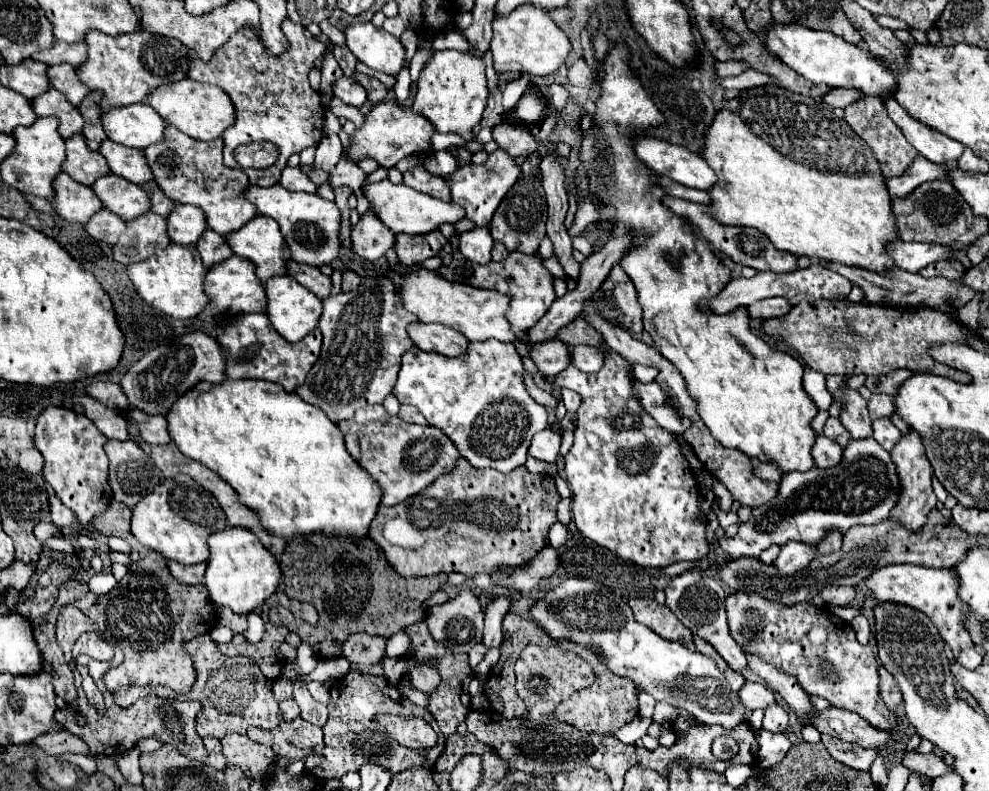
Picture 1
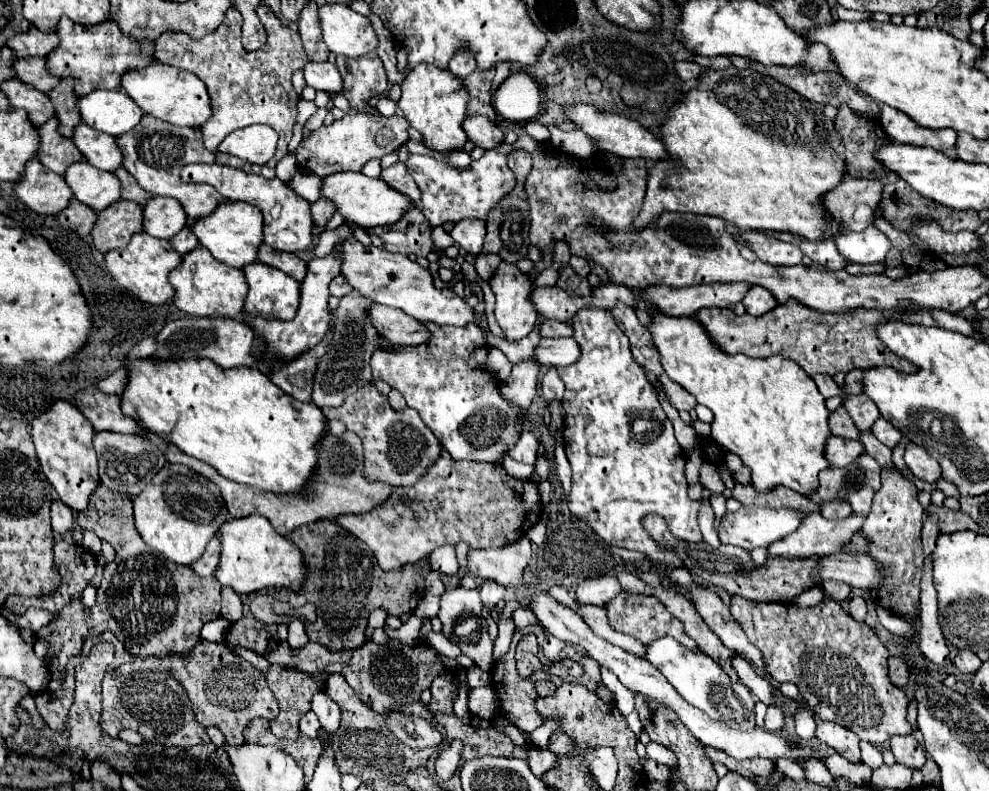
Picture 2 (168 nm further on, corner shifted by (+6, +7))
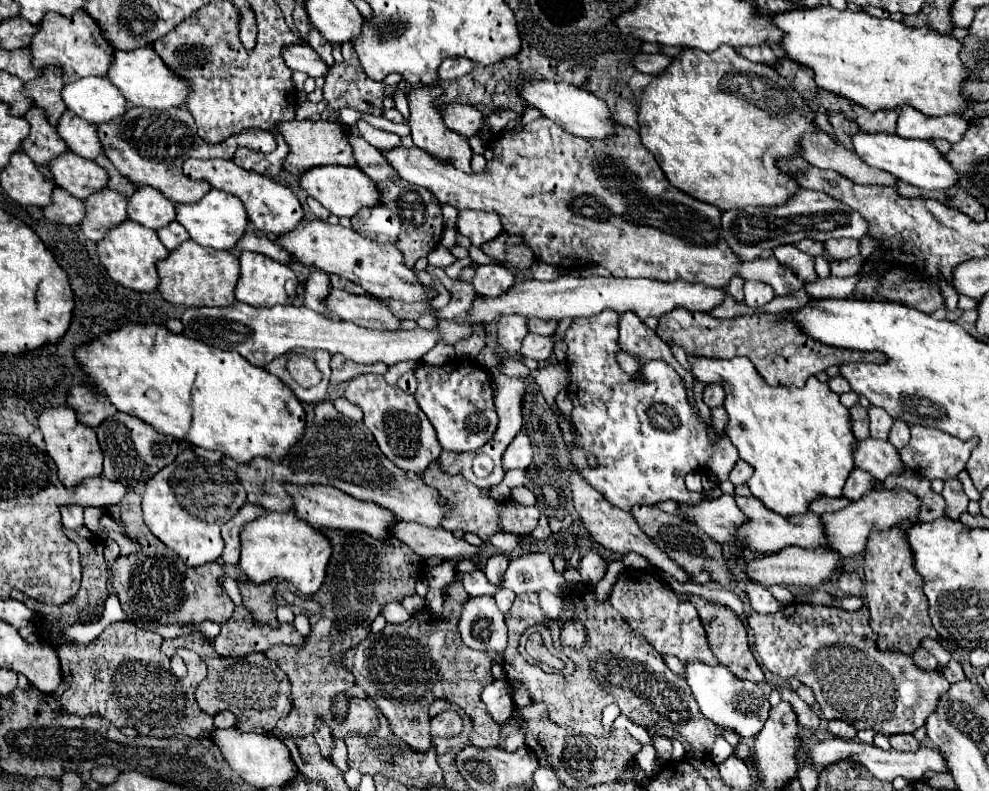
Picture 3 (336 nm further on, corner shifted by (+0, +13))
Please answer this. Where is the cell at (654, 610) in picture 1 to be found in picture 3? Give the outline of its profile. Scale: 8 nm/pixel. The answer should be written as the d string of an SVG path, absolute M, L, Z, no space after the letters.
M624 570L610 594L612 606L620 612L624 622L640 632L660 654L672 654L682 662L702 662L708 666L716 666L718 660L708 648L708 640L700 622L696 608L690 602L678 600L670 586L660 582L656 576L642 570Z

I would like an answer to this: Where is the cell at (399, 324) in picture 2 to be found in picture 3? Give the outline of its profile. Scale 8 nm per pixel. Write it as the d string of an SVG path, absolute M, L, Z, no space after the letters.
M330 288L324 304L340 320L354 322L356 326L374 330L396 330L400 326L400 320L394 318L394 314L382 302L370 296L354 296L344 290Z

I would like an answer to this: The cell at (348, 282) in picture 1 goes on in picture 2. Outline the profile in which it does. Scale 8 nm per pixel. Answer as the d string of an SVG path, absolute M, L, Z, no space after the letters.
M340 274L340 276L336 276L332 282L330 282L330 294L332 296L336 296L336 298L342 298L342 296L346 296L348 294L348 290L352 290L352 286L348 284L348 280Z

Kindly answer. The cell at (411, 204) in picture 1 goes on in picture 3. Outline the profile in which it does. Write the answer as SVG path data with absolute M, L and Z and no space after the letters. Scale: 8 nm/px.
M356 166L310 168L298 176L298 184L302 190L308 192L308 196L316 198L334 216L352 218L358 214L360 208L372 208L374 204L378 204L378 190L374 188L374 182L368 176L362 176L362 172L358 172Z

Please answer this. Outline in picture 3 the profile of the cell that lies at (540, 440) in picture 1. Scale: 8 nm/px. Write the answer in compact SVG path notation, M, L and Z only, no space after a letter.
M518 434L510 446L506 448L504 456L502 456L502 468L504 472L514 470L514 468L522 468L526 470L532 464L532 444L530 438L526 434Z

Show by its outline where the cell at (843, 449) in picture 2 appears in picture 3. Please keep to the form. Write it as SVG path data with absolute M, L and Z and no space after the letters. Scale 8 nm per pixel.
M868 438L864 442L858 442L854 462L880 482L884 482L888 476L900 476L906 472L906 464L900 460L898 450L888 440L884 442Z

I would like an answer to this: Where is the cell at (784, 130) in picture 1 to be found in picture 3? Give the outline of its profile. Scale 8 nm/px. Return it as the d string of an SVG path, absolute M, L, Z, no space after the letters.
M720 46L714 52L702 52L696 48L682 50L638 98L640 140L656 156L656 162L670 184L722 212L738 206L782 204L782 200L798 188L790 176L778 172L776 158L798 154L798 140L802 134L816 128L812 118L814 112L806 100L802 100L802 96L798 96L776 70L746 60L730 46Z

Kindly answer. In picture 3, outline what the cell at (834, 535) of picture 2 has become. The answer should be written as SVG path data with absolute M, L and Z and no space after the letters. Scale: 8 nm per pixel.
M880 486L876 490L870 490L864 494L860 500L852 502L848 508L838 510L838 512L826 512L822 514L822 520L826 520L826 530L830 532L830 540L834 540L834 550L840 552L842 556L854 556L862 554L866 548L868 534L876 528L892 528L896 524L904 522L918 522L918 512L920 512L920 498L906 488L886 488Z

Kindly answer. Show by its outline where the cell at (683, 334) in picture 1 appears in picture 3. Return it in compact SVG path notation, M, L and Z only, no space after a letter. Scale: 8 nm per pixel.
M694 356L688 358L692 372L700 382L706 382L706 374L710 374L712 382L718 382L726 390L726 402L724 408L728 412L728 426L726 434L732 440L732 444L738 448L740 458L748 462L754 468L752 478L748 480L750 492L762 500L762 504L780 514L780 516L794 516L808 512L808 506L818 496L830 496L840 498L844 482L848 474L854 468L854 448L856 438L852 434L852 420L850 410L840 402L838 394L834 394L828 384L820 382L818 378L808 378L808 384L804 388L796 386L768 386L752 368L750 360L746 358L730 358L730 360L694 360Z

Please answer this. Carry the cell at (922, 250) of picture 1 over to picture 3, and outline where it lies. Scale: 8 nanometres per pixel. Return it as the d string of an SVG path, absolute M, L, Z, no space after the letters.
M838 238L838 240L826 240L824 242L824 258L826 258L828 264L838 262L838 260L848 260L856 254L860 254L858 240Z

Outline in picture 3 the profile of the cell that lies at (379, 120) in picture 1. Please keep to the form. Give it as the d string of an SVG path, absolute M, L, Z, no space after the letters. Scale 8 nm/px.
M290 120L290 122L278 122L276 128L288 144L288 154L284 158L284 170L288 170L294 176L300 176L302 170L308 170L314 166L326 166L326 164L354 166L354 156L350 152L350 144L346 142L346 134L350 132L348 126L340 126L332 120L318 120L318 122Z

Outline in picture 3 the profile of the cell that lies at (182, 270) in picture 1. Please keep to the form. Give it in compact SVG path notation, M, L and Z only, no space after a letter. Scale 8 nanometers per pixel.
M126 220L114 228L108 230L108 234L96 244L96 252L98 252L98 260L100 264L106 268L108 276L132 290L138 292L152 292L158 286L158 274L156 274L156 260L158 258L166 258L168 250L164 248L164 244L156 238L158 234L154 230L148 230L132 220Z

